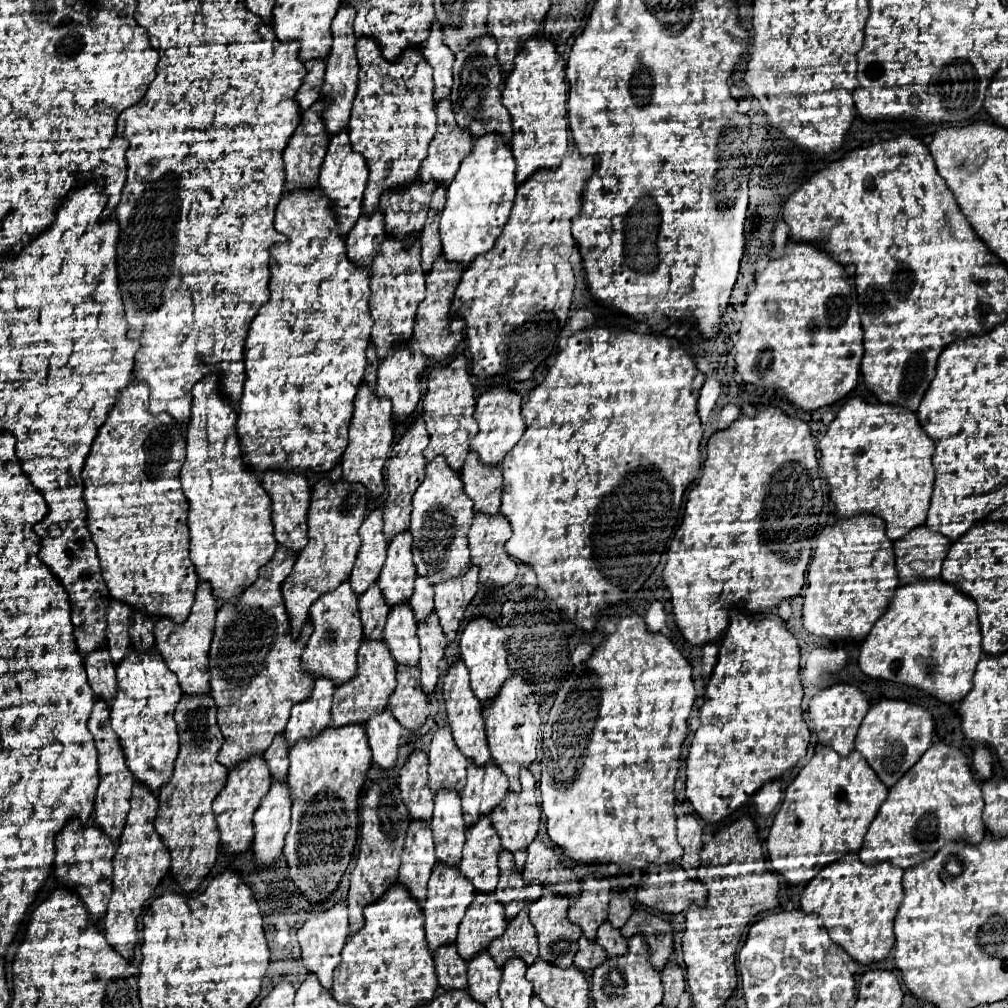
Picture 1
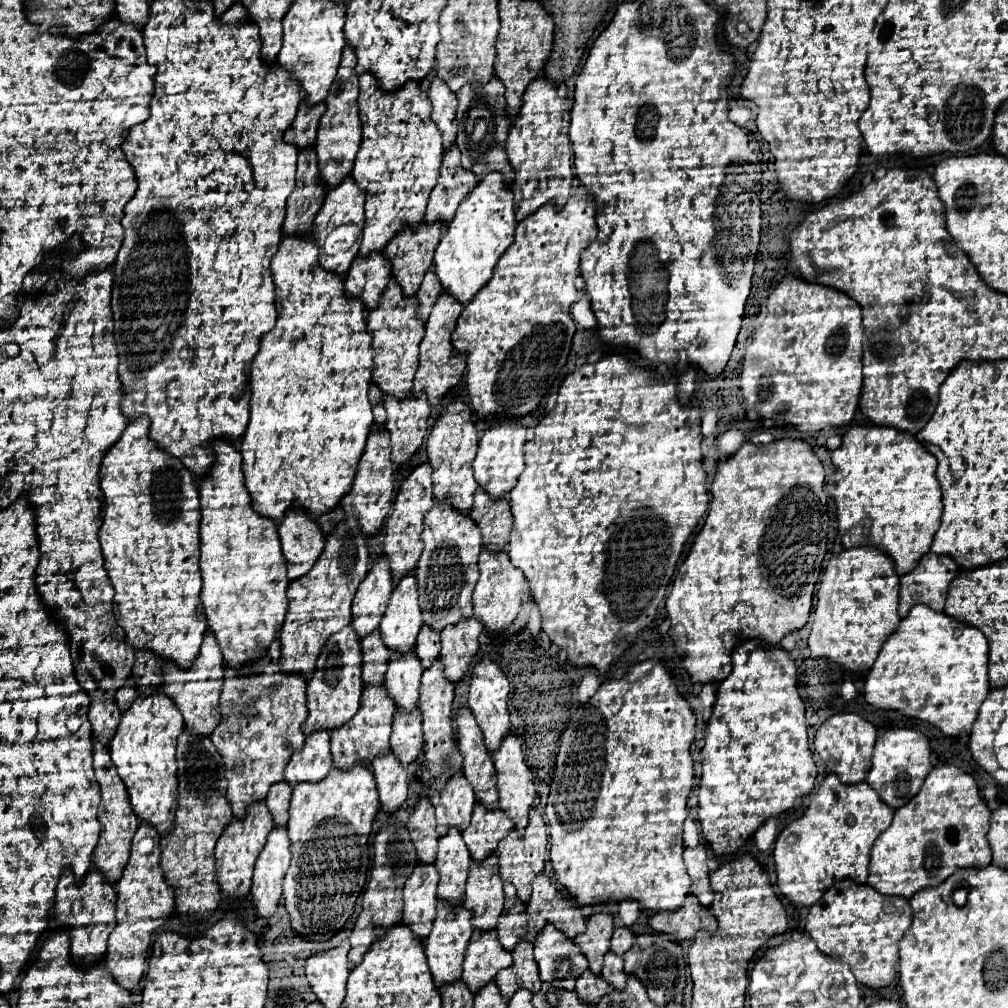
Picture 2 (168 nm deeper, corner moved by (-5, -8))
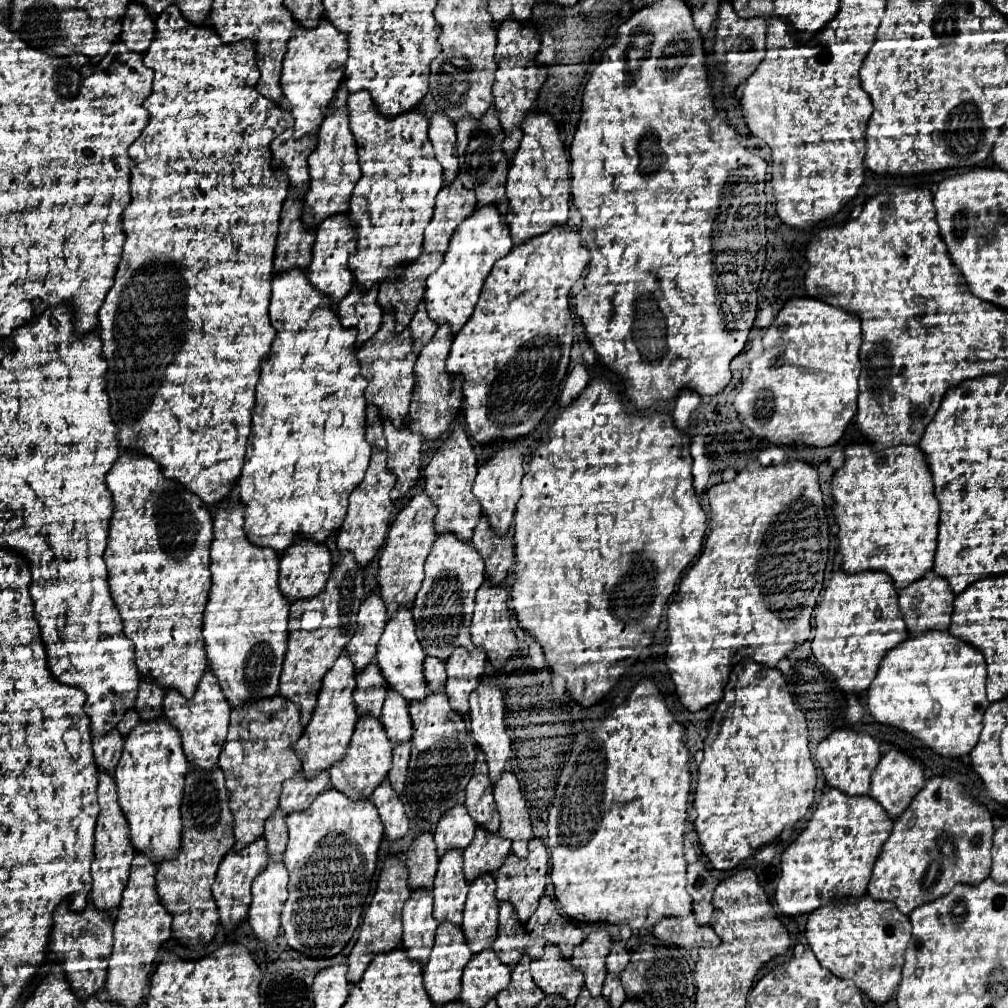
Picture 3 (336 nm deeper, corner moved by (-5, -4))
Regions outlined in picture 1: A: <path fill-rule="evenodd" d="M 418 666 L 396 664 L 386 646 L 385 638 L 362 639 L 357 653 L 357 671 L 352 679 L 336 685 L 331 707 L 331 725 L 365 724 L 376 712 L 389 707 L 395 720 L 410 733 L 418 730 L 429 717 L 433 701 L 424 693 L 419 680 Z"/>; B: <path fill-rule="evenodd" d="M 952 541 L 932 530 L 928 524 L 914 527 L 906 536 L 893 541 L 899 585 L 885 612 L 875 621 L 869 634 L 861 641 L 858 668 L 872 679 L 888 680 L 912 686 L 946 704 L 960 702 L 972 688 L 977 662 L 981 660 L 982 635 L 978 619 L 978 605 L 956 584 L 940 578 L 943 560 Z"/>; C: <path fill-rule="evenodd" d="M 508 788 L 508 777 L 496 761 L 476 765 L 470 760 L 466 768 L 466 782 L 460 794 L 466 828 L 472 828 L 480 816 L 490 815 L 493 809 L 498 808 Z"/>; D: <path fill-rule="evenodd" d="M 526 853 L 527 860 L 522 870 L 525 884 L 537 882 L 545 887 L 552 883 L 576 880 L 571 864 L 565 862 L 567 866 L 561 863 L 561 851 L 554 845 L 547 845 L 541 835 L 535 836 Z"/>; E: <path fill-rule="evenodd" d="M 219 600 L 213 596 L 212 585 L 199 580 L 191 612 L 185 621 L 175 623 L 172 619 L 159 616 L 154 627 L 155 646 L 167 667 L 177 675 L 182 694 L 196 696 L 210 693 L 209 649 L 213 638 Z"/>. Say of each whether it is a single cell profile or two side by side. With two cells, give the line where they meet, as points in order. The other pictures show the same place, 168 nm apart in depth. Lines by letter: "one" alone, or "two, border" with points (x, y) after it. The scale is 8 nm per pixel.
A: two, border (396, 664), (396, 685), (388, 697), (388, 706)
B: two, border (939, 578), (917, 579), (899, 585)
C: one
D: one
E: one

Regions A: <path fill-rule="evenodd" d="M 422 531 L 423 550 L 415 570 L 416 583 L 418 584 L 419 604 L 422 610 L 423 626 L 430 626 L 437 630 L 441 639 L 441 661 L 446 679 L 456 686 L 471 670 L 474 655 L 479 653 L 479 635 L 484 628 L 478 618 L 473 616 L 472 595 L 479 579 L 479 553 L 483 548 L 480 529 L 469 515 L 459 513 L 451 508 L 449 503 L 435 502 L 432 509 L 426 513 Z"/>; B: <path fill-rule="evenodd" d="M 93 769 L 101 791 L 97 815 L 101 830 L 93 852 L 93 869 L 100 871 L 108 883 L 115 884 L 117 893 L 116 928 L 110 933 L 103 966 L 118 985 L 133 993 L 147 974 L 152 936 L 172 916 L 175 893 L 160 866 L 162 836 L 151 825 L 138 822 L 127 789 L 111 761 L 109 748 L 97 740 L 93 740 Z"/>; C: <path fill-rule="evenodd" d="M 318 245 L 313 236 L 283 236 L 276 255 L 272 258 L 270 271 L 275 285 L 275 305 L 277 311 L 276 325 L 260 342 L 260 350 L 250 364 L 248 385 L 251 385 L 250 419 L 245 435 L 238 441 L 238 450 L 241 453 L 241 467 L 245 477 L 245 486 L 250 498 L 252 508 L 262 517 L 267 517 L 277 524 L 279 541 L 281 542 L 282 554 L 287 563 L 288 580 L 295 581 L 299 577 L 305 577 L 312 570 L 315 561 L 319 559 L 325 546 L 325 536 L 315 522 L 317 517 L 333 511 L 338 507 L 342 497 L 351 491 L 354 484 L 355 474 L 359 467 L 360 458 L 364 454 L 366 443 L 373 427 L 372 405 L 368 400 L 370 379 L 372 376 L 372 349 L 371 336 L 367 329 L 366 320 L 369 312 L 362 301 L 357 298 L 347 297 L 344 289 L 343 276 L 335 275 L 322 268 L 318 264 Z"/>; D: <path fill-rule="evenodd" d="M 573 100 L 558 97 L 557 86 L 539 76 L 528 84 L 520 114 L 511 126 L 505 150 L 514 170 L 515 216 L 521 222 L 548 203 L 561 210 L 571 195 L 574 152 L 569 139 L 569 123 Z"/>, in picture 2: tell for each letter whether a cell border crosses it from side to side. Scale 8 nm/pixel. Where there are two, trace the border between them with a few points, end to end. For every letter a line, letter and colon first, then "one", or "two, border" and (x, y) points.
A: two, border (473, 616), (463, 618), (438, 633)
B: two, border (140, 822), (133, 834), (129, 858), (121, 877), (114, 883)
C: two, border (315, 520), (305, 509), (292, 508), (282, 516), (278, 524)
D: one

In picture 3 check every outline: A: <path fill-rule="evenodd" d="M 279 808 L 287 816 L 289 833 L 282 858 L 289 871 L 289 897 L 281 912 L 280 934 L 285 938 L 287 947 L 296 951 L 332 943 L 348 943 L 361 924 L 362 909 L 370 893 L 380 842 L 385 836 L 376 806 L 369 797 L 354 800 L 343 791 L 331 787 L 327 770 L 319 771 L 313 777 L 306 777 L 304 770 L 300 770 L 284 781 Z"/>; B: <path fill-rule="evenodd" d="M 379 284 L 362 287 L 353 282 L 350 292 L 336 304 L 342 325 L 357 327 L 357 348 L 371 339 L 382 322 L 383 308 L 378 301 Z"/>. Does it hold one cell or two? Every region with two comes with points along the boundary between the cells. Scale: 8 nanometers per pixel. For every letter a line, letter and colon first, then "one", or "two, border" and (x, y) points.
A: two, border (331, 787), (322, 790), (305, 808), (293, 810), (286, 815)
B: one

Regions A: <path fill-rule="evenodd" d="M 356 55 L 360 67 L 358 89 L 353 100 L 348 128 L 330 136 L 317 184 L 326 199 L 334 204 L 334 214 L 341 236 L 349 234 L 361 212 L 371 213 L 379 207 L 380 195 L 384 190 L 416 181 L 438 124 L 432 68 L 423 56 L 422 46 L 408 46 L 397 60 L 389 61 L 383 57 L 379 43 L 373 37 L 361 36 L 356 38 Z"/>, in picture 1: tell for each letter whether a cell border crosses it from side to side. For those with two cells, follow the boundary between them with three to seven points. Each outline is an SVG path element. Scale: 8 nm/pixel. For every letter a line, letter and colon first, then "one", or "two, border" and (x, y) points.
A: two, border (348, 128), (350, 147), (364, 158), (367, 166), (368, 174), (361, 197), (362, 211)

